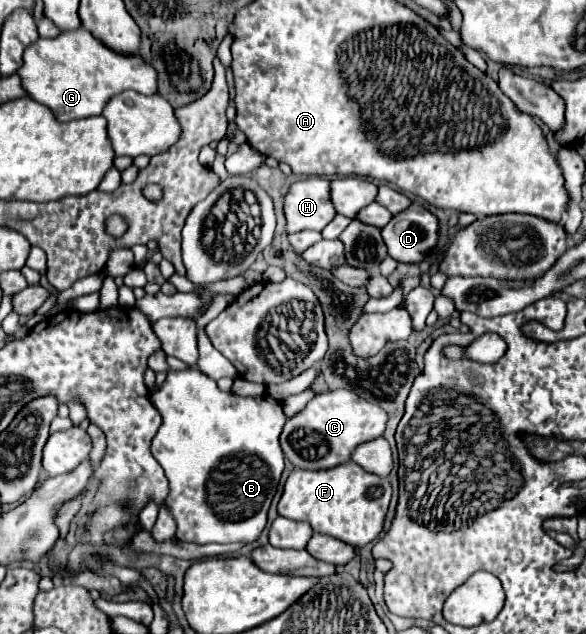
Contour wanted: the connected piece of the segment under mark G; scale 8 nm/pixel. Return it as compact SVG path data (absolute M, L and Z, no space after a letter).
M88 30L60 32L56 38L40 38L32 48L32 62L18 70L30 98L48 106L60 122L102 114L106 102L124 92L136 90L152 96L158 90L158 72L138 54L118 54L94 38Z

